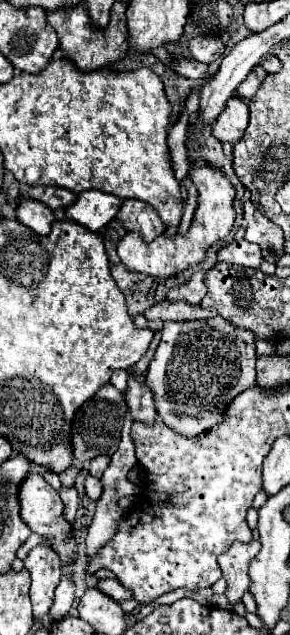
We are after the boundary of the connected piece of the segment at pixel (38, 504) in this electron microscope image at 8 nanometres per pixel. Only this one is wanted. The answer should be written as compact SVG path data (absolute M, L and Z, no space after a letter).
M28 474L28 478L24 480L24 484L20 486L20 514L22 514L22 520L26 522L26 526L36 532L36 534L42 534L44 538L48 538L52 542L52 550L56 550L56 554L60 556L60 562L62 566L66 564L72 564L72 560L76 558L76 542L72 540L74 538L74 530L72 526L68 524L68 520L64 518L64 504L58 496L58 492L40 476L40 474Z

